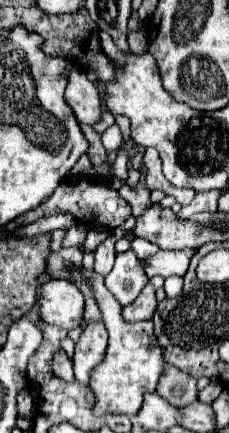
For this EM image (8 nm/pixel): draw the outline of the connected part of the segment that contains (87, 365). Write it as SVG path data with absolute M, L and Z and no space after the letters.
M87 322L87 328L81 332L75 344L75 354L71 358L77 382L81 384L89 382L89 372L101 362L105 344L107 344L107 330L103 322Z

